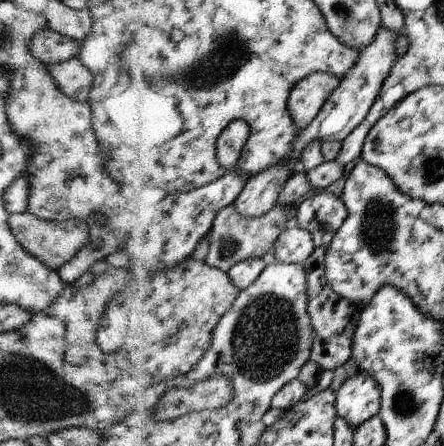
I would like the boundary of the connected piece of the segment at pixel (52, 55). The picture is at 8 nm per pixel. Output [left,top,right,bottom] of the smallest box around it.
[32,28,82,66]

